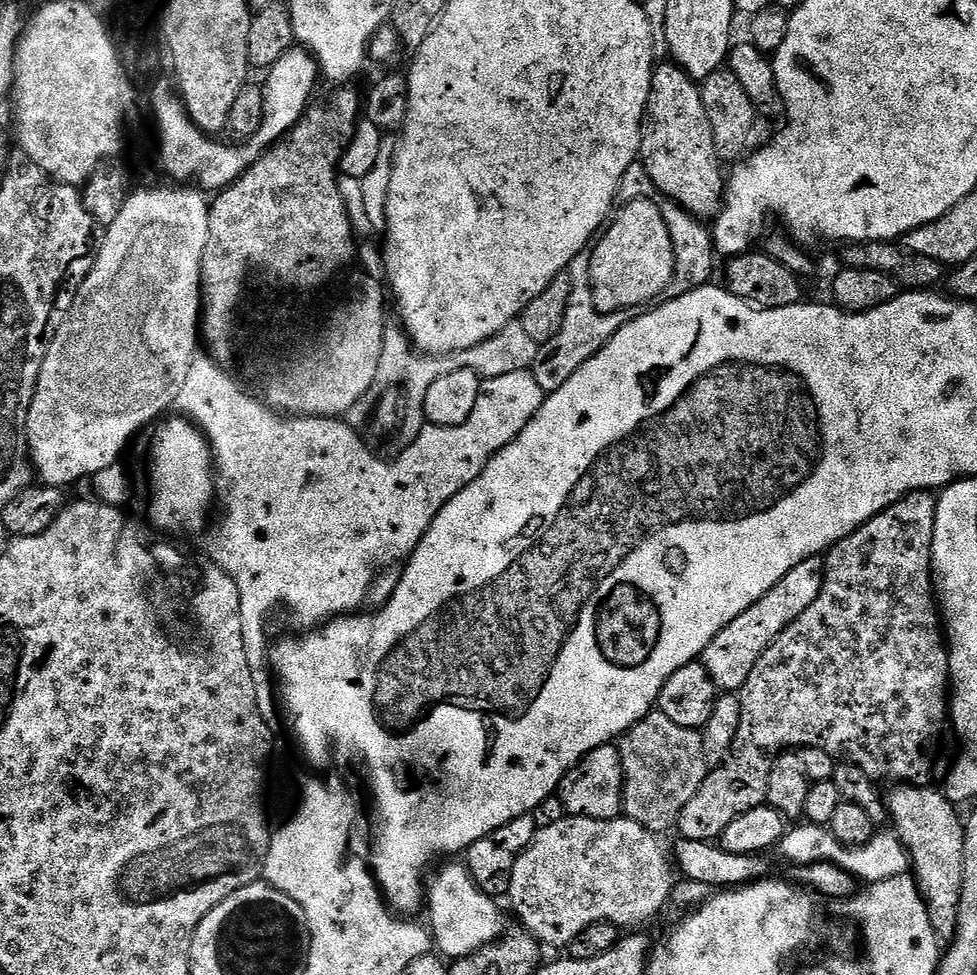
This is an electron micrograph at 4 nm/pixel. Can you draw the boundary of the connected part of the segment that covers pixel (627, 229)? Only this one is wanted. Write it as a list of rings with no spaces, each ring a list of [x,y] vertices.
[[[629,199],[629,204],[621,212],[619,209],[615,213],[610,227],[595,241],[591,249],[592,296],[605,309],[632,308],[643,300],[655,301],[663,297],[668,284],[670,288],[673,283],[676,255],[674,242],[668,233],[668,218],[665,209],[660,209],[654,201],[648,199]]]

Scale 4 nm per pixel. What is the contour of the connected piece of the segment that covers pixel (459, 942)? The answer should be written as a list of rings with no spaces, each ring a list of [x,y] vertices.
[[[463,863],[442,869],[426,888],[426,913],[432,919],[430,932],[439,955],[444,958],[470,956],[484,945],[500,939],[505,928],[496,904],[499,903],[476,885]]]

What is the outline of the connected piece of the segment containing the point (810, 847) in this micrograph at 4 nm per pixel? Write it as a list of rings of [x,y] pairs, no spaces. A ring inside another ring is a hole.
[[[800,822],[797,828],[789,827],[778,845],[779,859],[811,860],[811,862],[830,862],[842,866],[850,874],[854,874],[859,881],[879,882],[886,878],[905,875],[910,868],[908,849],[901,843],[899,836],[892,830],[880,830],[875,833],[868,844],[849,847],[841,844],[832,833],[832,829],[823,824]],[[889,831],[889,832],[888,832]]]

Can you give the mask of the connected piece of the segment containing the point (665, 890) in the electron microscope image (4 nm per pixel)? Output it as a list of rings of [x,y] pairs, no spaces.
[[[566,816],[563,819],[552,823],[546,828],[542,826],[537,829],[535,837],[528,845],[528,848],[519,856],[518,862],[515,863],[510,886],[506,893],[508,899],[510,898],[513,910],[523,923],[521,925],[525,928],[525,931],[532,933],[539,943],[546,946],[548,944],[550,946],[566,948],[578,934],[592,925],[609,923],[615,924],[619,928],[636,926],[654,917],[664,906],[667,907],[667,904],[671,901],[672,890],[676,883],[676,874],[671,853],[660,842],[661,837],[657,833],[650,831],[640,823],[636,823],[625,816],[619,816],[614,819],[590,819],[588,816]]]

